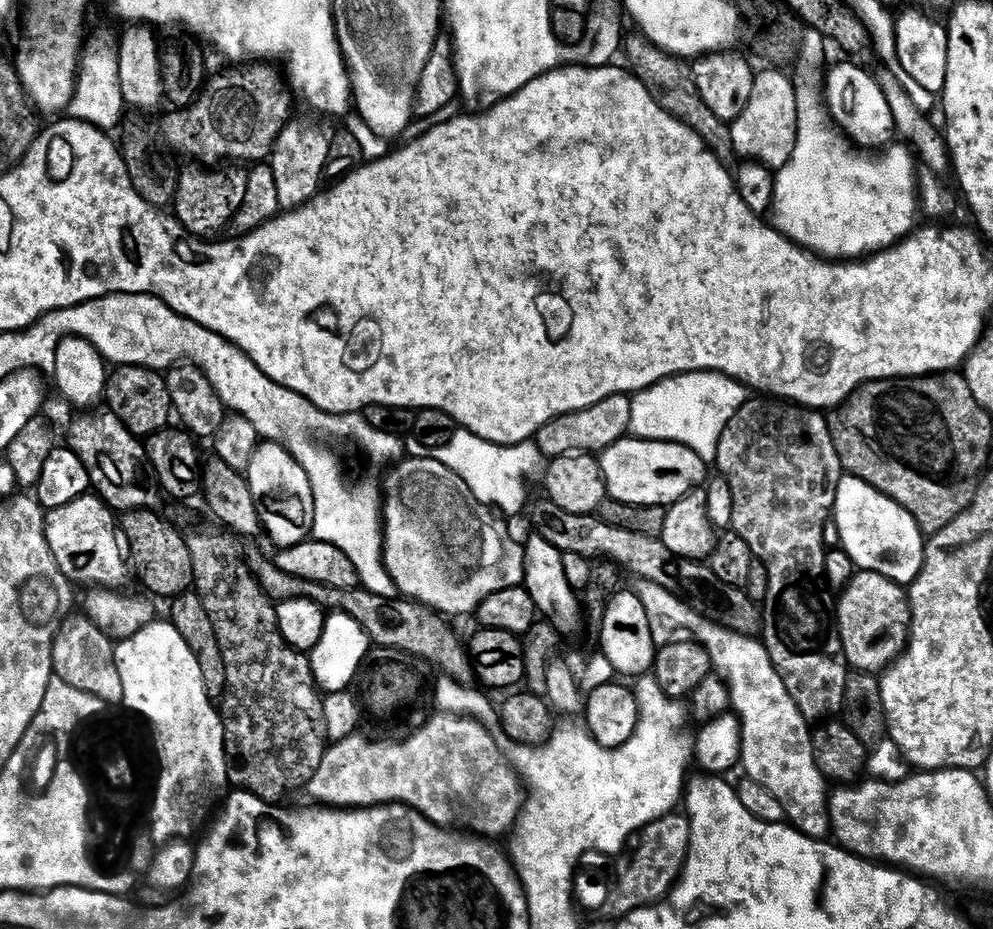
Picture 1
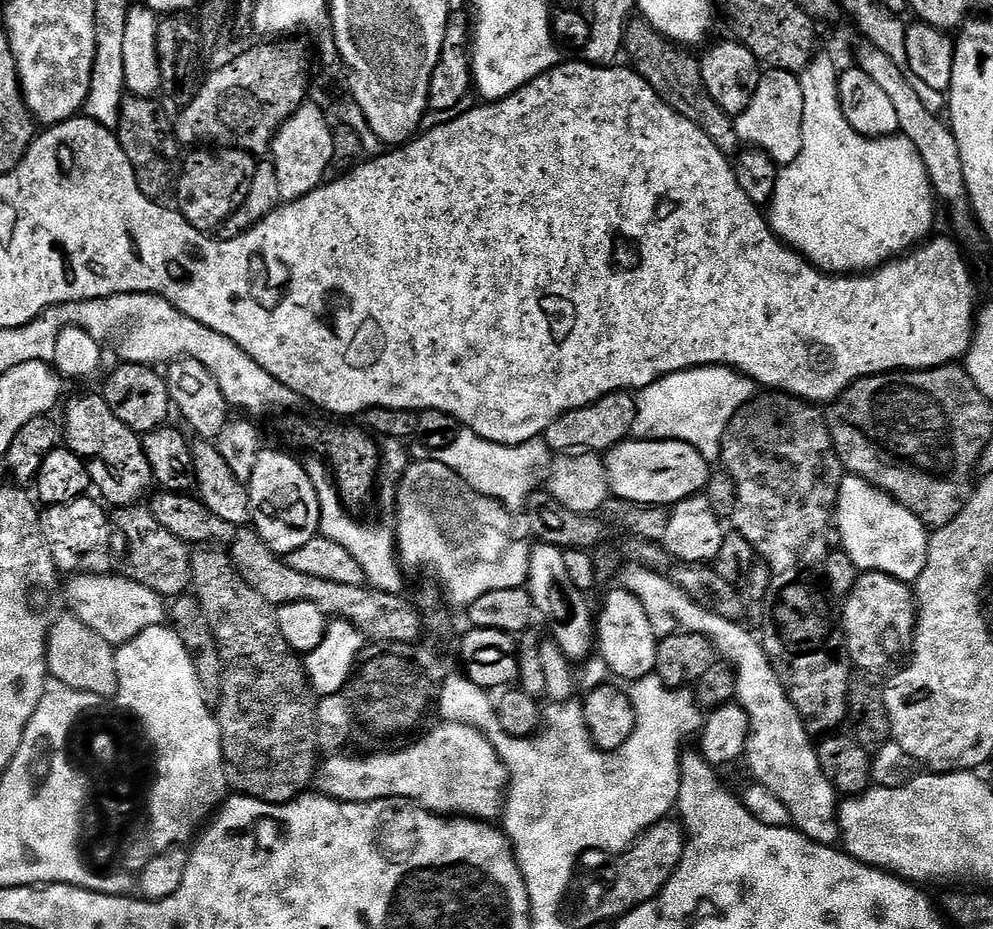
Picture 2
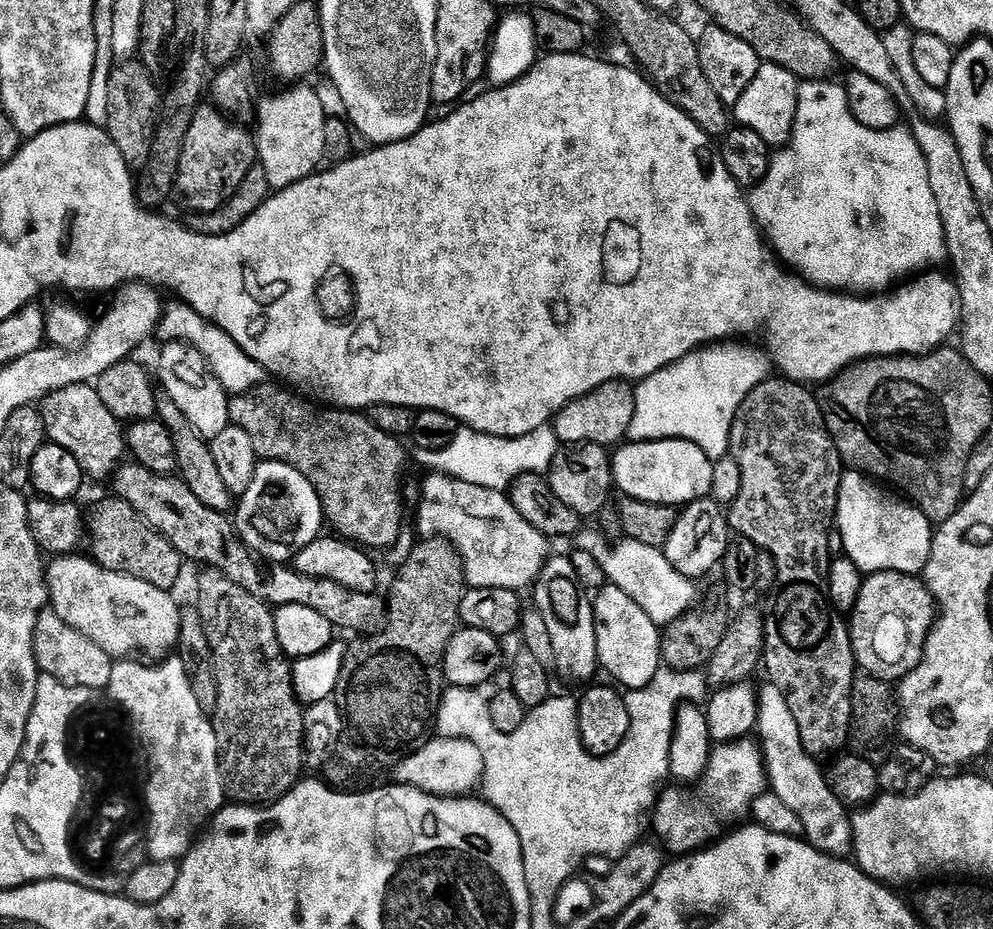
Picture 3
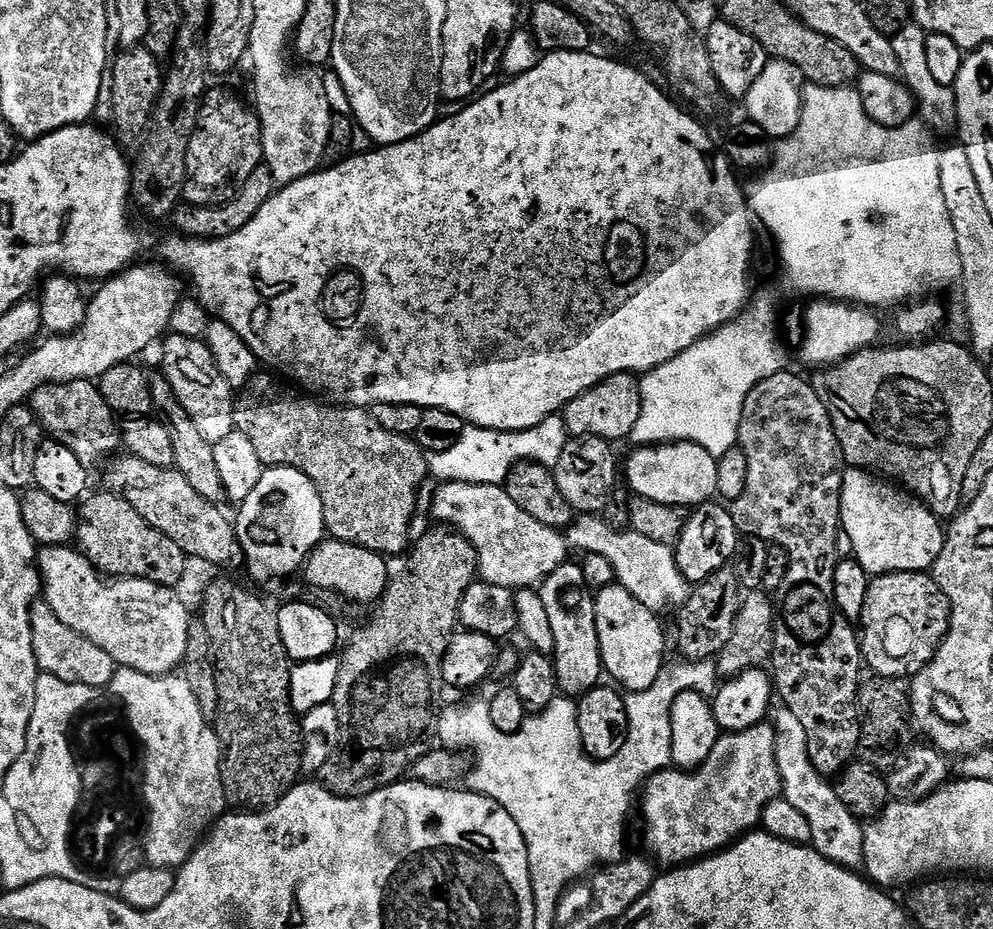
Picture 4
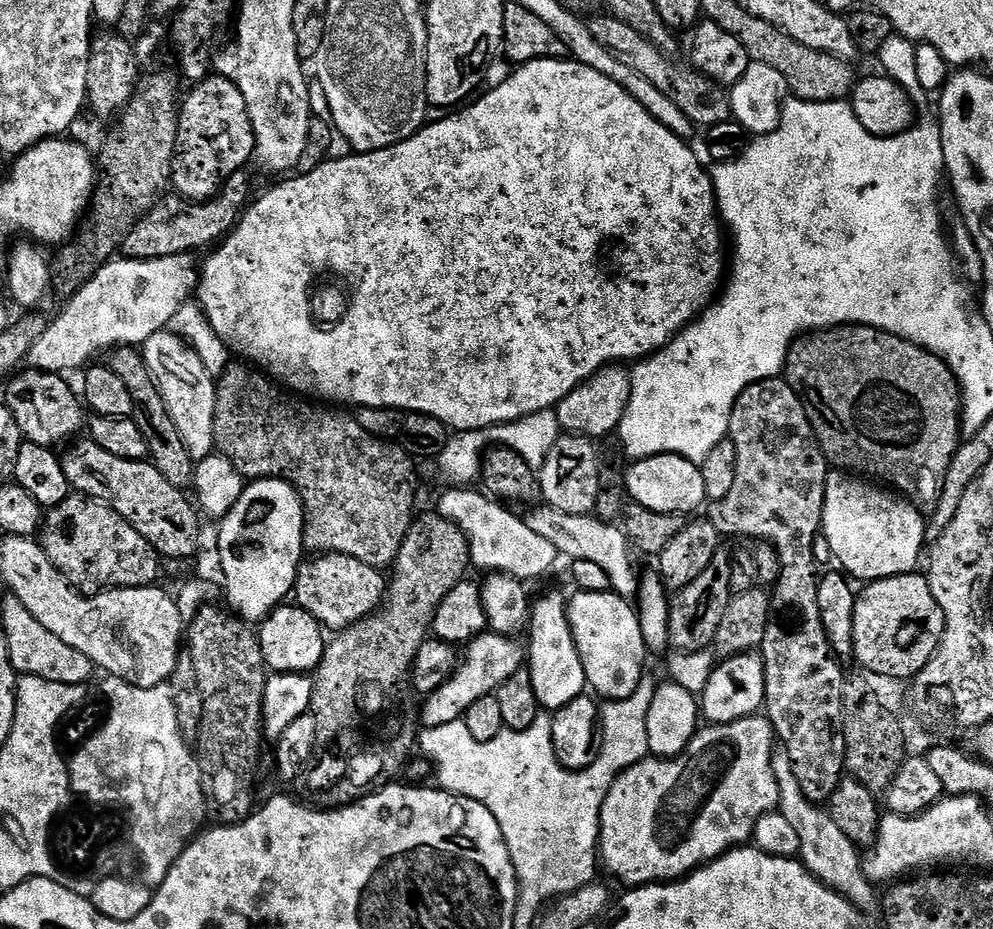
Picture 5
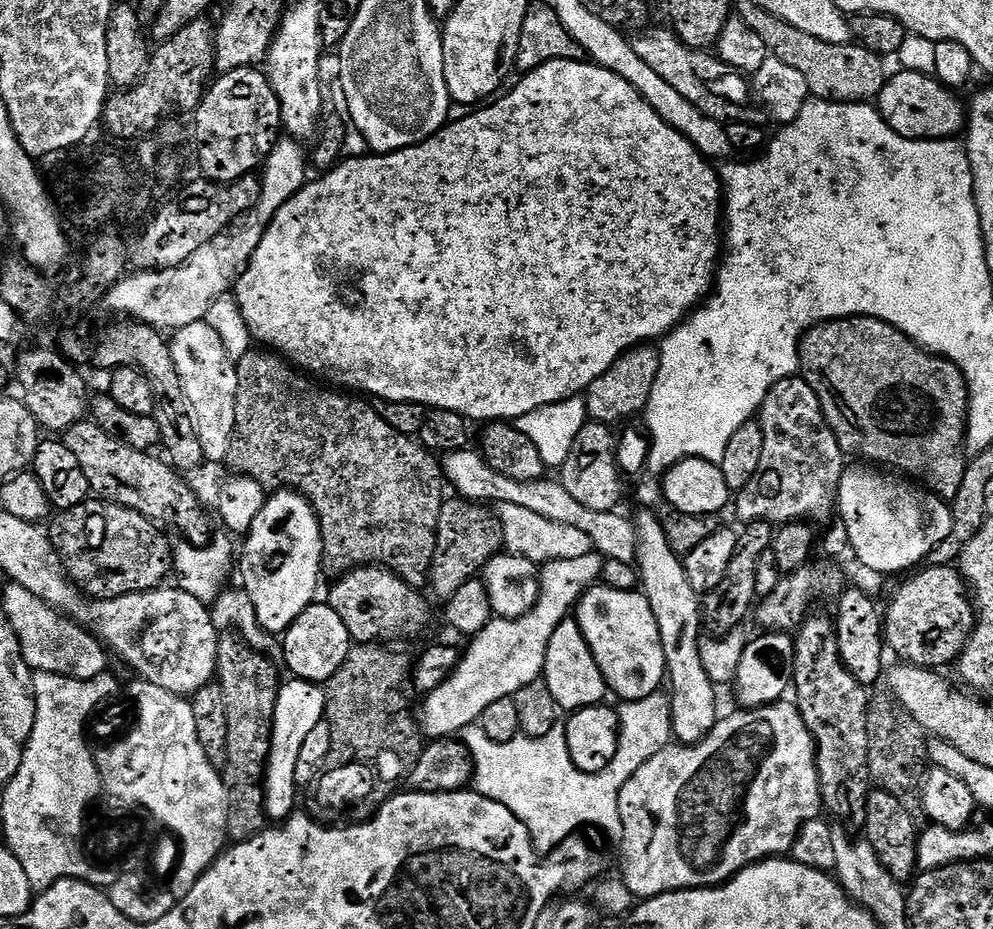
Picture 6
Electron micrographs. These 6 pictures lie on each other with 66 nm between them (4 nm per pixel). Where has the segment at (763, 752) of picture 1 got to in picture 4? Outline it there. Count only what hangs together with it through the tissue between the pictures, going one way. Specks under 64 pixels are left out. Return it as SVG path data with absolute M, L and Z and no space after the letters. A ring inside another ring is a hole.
M781 710L776 720L774 719L774 728L778 733L775 767L778 772L780 770L780 780L784 783L782 796L810 824L811 847L838 866L853 870L863 869L865 825L840 801L835 787L812 765L802 723L792 712Z

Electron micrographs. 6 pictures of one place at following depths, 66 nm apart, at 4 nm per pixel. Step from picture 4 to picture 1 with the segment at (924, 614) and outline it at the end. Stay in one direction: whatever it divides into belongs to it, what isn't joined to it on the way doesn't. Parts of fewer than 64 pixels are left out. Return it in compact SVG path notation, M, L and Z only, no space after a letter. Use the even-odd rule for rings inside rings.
M857 571L841 592L844 593L840 600L838 596L834 611L844 647L843 658L852 668L856 667L857 673L879 673L908 647L912 606L907 591L882 574Z

